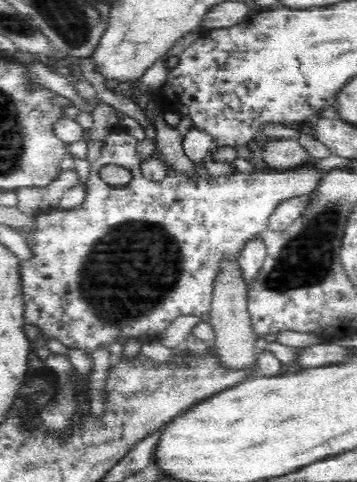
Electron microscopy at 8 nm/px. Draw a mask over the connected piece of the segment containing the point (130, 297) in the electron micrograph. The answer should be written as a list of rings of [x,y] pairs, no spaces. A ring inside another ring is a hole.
[[[119,127],[113,129],[107,138],[105,138],[103,147],[101,148],[101,156],[91,164],[89,176],[86,186],[86,198],[81,206],[76,206],[72,209],[53,209],[46,213],[36,214],[32,231],[27,233],[27,244],[32,248],[33,258],[31,260],[22,260],[20,268],[20,283],[22,284],[25,308],[24,319],[25,324],[33,324],[39,327],[39,330],[46,338],[58,340],[67,348],[75,348],[75,350],[85,350],[85,352],[93,352],[96,348],[102,345],[115,344],[122,339],[128,338],[151,338],[157,340],[159,334],[167,330],[167,327],[177,318],[183,314],[195,314],[200,316],[202,314],[210,314],[211,302],[213,296],[213,282],[217,276],[219,264],[221,264],[225,256],[236,256],[242,252],[243,244],[247,244],[247,240],[253,240],[255,236],[263,234],[268,230],[267,220],[278,203],[285,200],[302,196],[303,194],[310,194],[315,191],[320,182],[324,180],[325,176],[319,174],[315,168],[283,168],[283,172],[277,172],[277,168],[269,168],[269,172],[255,172],[255,174],[237,173],[233,178],[185,178],[189,173],[181,173],[181,171],[173,168],[172,164],[168,164],[168,160],[162,160],[159,155],[152,154],[151,159],[159,159],[167,167],[167,174],[163,180],[159,182],[151,182],[141,174],[141,164],[143,159],[139,159],[137,155],[137,142],[133,136],[129,136],[124,130]],[[110,164],[127,168],[132,174],[132,180],[129,184],[123,186],[109,186],[105,184],[101,177],[99,177],[99,170]]]

